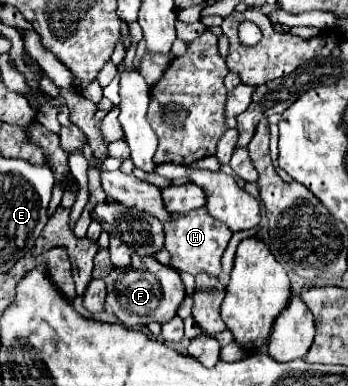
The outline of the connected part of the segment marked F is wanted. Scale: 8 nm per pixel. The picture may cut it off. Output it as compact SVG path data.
M135 257L127 269L113 269L107 277L107 307L127 327L149 325L151 321L167 323L177 315L177 309L185 301L187 293L179 273L167 265L161 265L155 257Z

